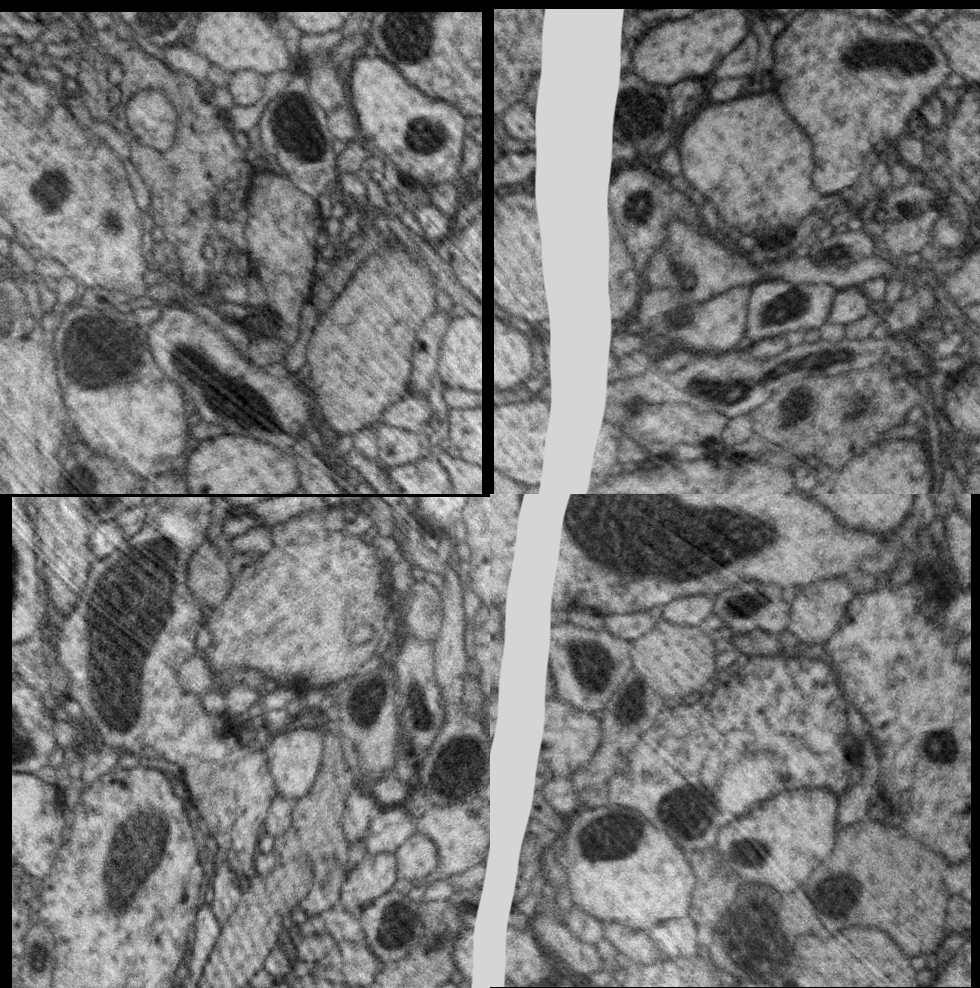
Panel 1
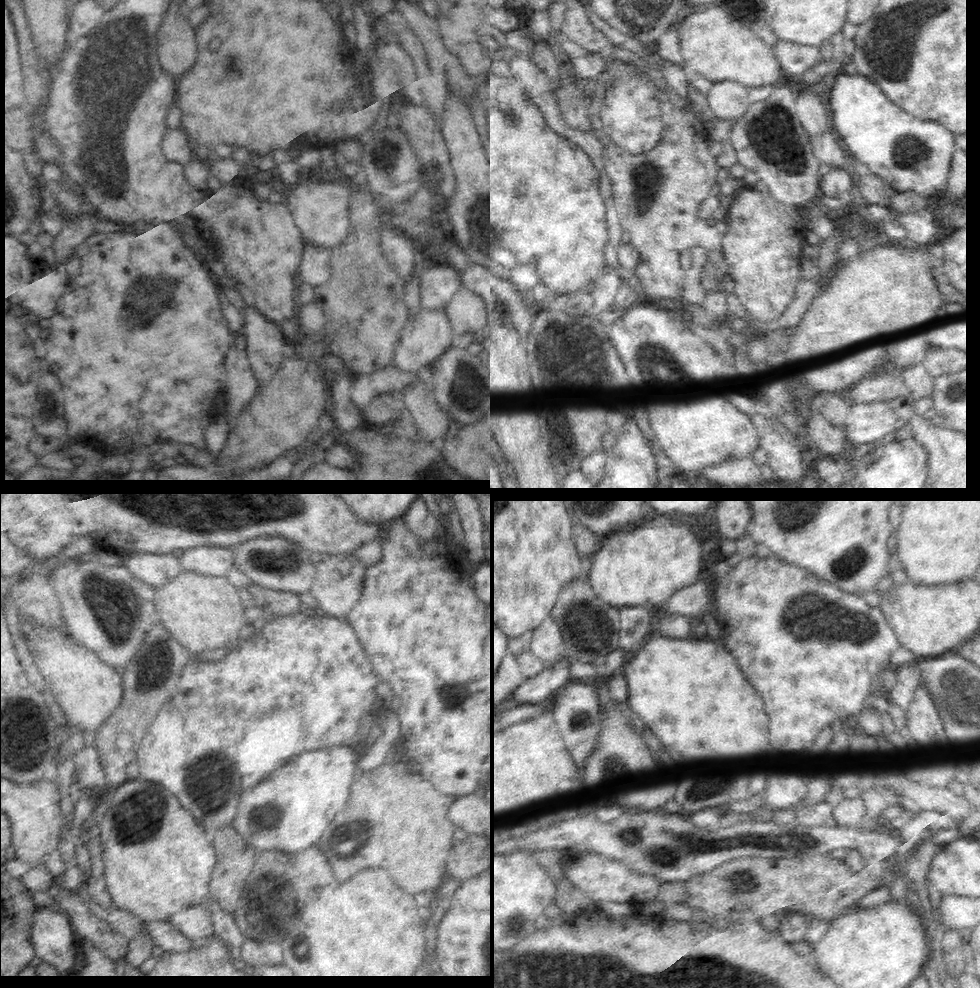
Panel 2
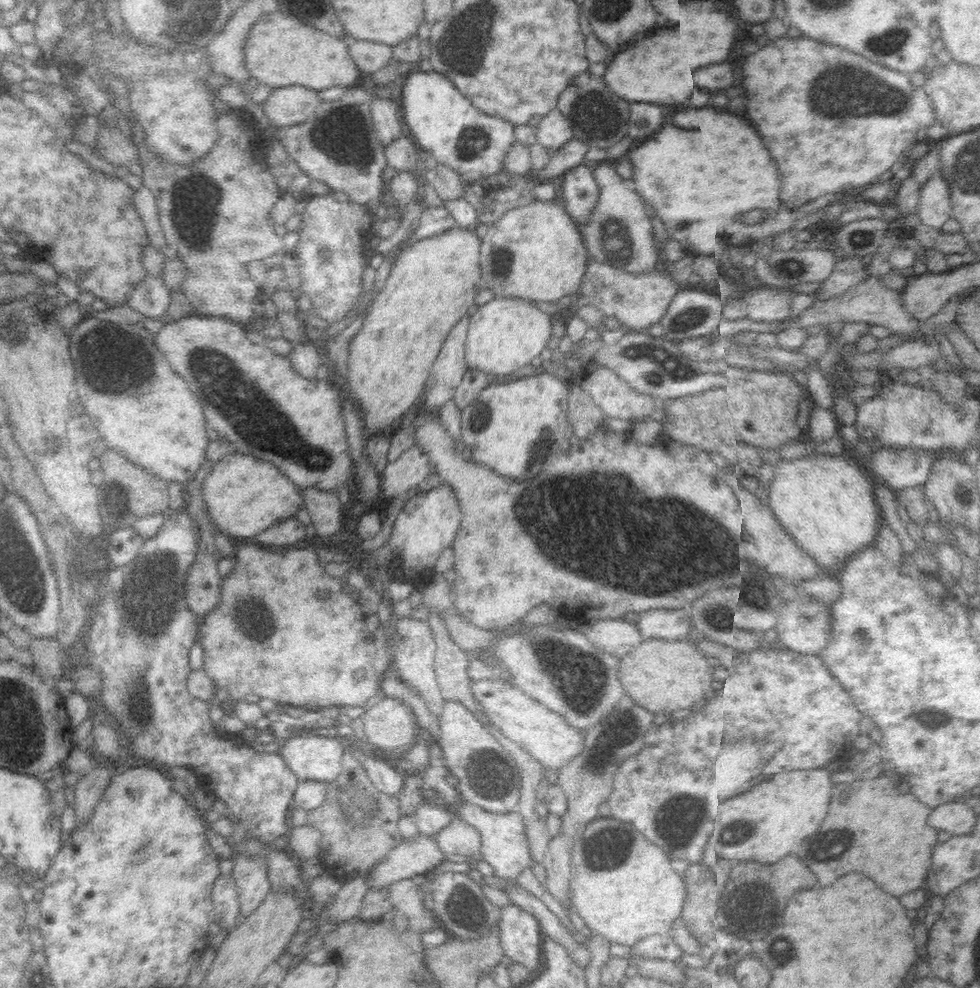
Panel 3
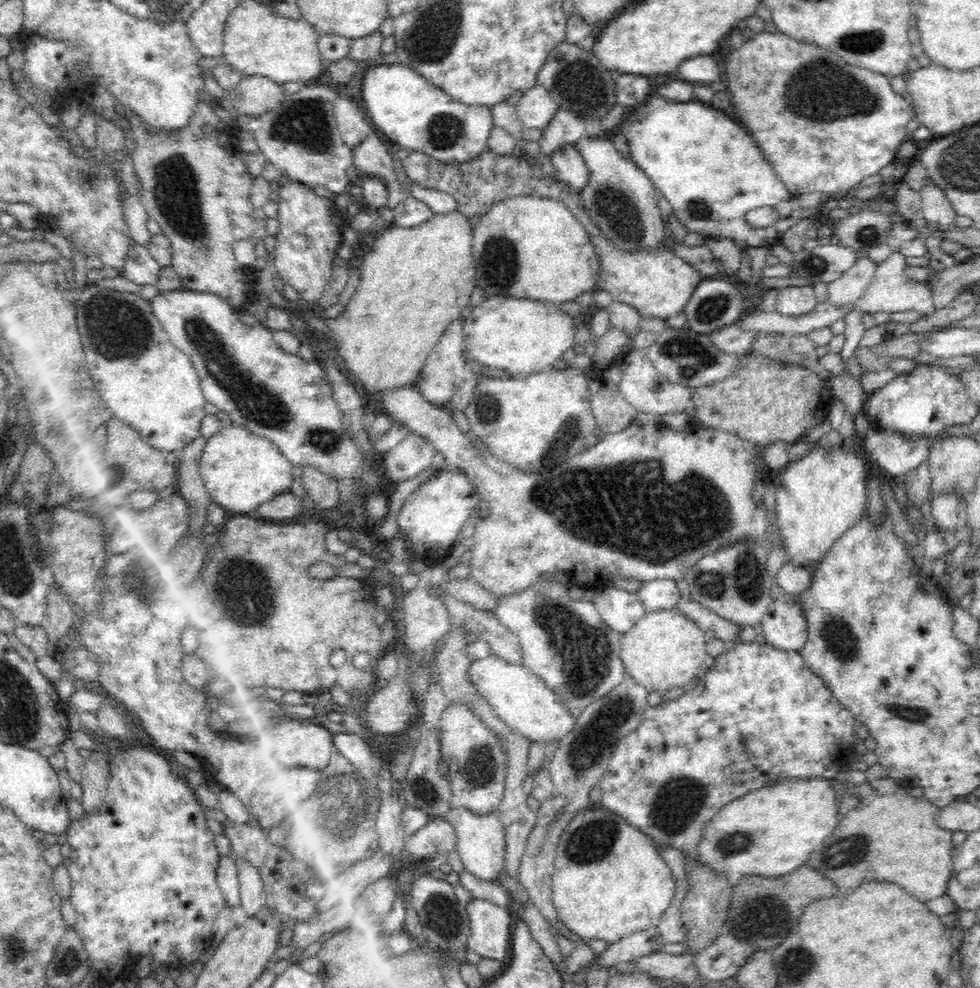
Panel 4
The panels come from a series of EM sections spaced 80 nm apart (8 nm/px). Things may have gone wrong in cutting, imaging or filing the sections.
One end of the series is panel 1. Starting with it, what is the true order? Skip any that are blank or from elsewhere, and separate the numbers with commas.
1, 2, 3, 4

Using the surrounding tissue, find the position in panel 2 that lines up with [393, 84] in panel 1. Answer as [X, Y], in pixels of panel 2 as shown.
[878, 101]

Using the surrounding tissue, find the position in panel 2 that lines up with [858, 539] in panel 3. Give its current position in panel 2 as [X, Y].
[393, 504]

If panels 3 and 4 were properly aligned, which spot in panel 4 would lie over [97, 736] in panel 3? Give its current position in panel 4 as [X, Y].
[94, 713]

